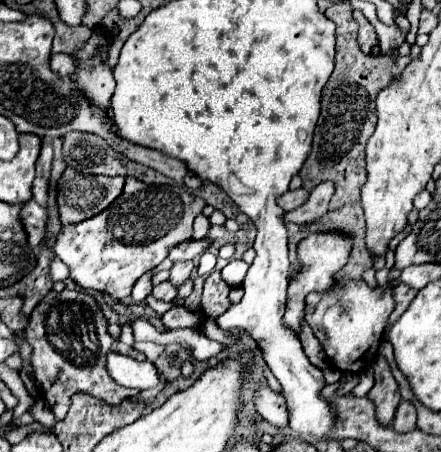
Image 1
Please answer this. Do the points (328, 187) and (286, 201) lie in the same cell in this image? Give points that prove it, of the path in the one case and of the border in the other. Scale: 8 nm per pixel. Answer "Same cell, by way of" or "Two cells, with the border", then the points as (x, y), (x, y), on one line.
Two cells, with the border (286, 212), (296, 210), (296, 208), (299, 208), (302, 204), (304, 204), (304, 202), (309, 198), (309, 191)

